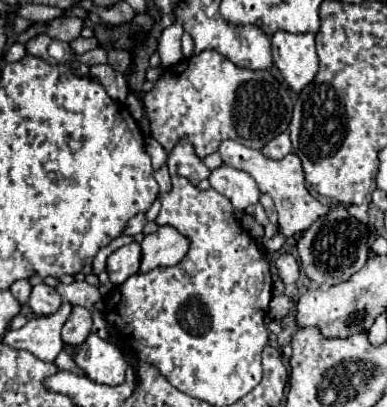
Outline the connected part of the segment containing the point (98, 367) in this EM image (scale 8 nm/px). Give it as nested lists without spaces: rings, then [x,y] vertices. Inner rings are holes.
[[[95,333],[71,351],[71,359],[95,383],[121,385],[125,381],[125,357],[115,345],[99,339]]]

